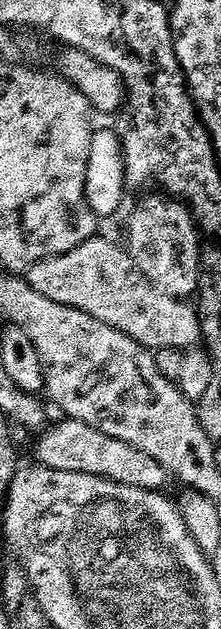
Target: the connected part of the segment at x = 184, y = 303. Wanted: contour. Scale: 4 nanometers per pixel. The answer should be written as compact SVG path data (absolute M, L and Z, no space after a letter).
M99 236L87 237L70 251L31 265L26 274L30 287L46 299L86 311L150 350L195 346L201 340L201 314L195 313L187 300L157 291L120 245L119 249L112 241L100 240Z

